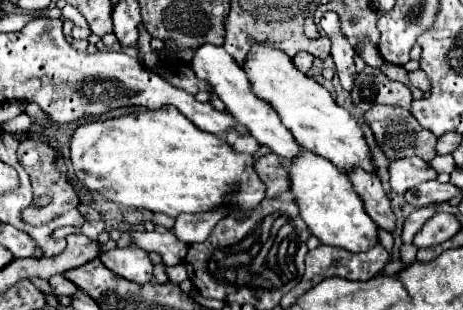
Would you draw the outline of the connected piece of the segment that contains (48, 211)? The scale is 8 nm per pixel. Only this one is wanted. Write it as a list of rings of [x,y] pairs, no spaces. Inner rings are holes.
[[[23,140],[19,144],[19,150],[17,150],[17,156],[19,156],[19,162],[23,164],[23,168],[29,172],[29,178],[31,178],[31,184],[33,184],[33,198],[39,198],[39,196],[49,196],[51,202],[47,206],[33,206],[29,204],[27,208],[21,210],[21,218],[23,222],[31,224],[31,226],[41,226],[41,224],[47,224],[51,222],[55,216],[61,216],[63,212],[71,210],[71,208],[77,208],[79,206],[79,198],[75,194],[75,190],[67,184],[67,180],[55,170],[55,152],[51,146],[47,144],[39,144],[39,142],[33,142],[33,140]]]

